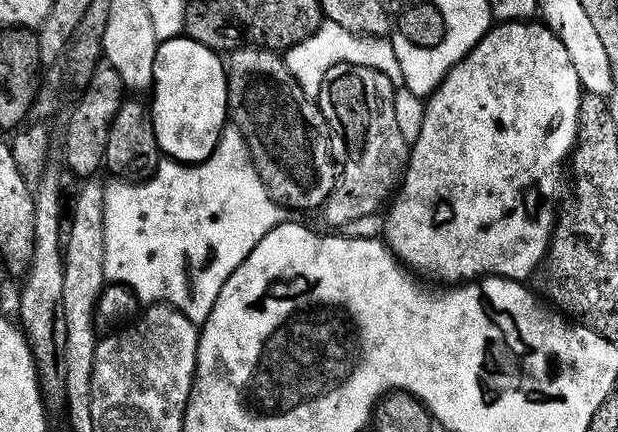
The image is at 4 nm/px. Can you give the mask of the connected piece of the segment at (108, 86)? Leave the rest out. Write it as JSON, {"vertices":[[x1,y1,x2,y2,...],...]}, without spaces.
{"vertices":[[108,64,99,65,89,86,81,91,82,99,66,126,66,162,70,170,81,180,90,180,99,169,103,169,108,148,108,136,112,132,112,124,120,112,124,101,124,87,120,76]]}

